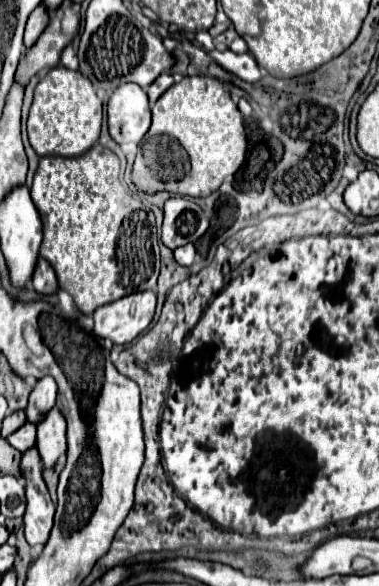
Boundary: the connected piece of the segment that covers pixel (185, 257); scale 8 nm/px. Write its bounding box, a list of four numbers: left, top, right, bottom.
[174,243,196,267]

